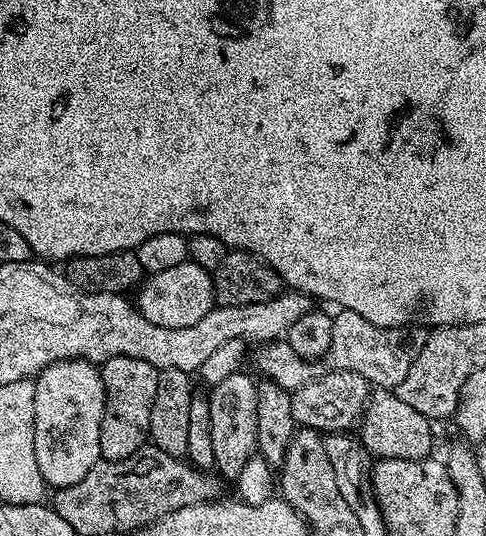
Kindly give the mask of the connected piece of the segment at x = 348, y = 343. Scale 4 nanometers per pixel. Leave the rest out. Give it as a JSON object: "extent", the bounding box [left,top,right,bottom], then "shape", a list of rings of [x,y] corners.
{"extent":[329,309,427,390],"shape":[[[338,309],[335,314],[330,322],[329,368],[352,371],[380,389],[397,390],[398,385],[404,383],[404,375],[408,375],[408,367],[416,363],[416,355],[420,355],[426,342],[427,330],[421,325],[401,325],[395,329],[376,327],[368,323],[364,315],[347,309]]]}

